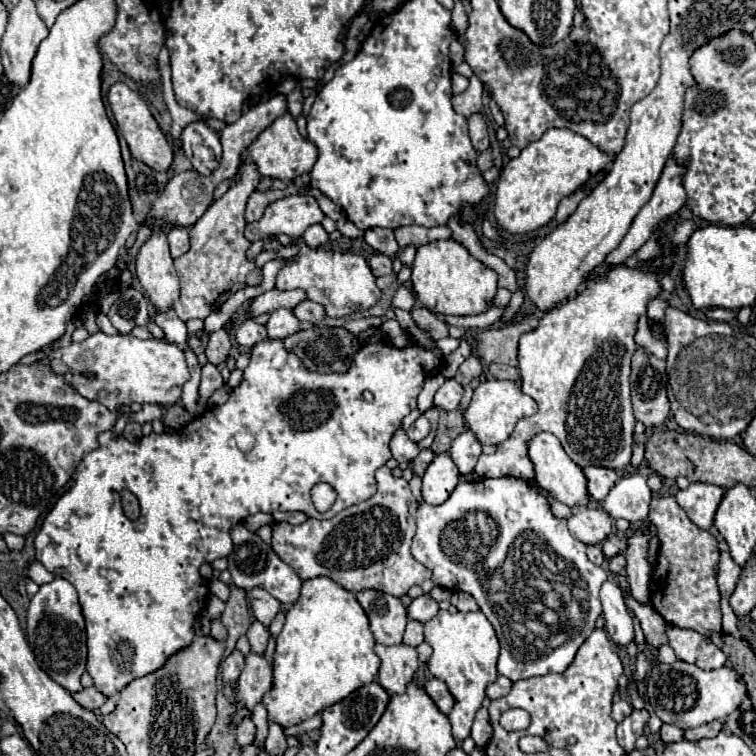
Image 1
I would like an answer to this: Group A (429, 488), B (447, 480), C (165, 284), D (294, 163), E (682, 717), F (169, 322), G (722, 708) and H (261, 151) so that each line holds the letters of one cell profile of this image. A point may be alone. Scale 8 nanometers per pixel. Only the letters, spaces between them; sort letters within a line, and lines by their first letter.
A B
C
D H
E G
F

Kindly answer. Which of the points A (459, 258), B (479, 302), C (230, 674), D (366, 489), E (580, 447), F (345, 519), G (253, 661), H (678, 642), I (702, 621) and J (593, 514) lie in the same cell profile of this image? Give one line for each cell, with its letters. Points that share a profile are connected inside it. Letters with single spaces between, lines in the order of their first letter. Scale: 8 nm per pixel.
A B
C
D
E
F
G
H
I
J

